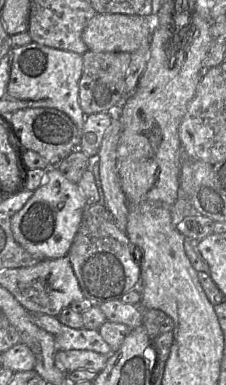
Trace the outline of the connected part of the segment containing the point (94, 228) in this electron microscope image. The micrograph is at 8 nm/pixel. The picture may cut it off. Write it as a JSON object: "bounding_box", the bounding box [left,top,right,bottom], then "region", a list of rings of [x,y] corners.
{"bounding_box":[67,202,141,306],"region":[[[99,202],[89,204],[86,207],[81,225],[67,256],[71,261],[82,293],[85,298],[92,302],[92,306],[99,306],[106,301],[120,299],[122,295],[133,289],[140,280],[141,267],[140,262],[134,259],[133,245],[125,232],[116,226],[107,208]]]}

